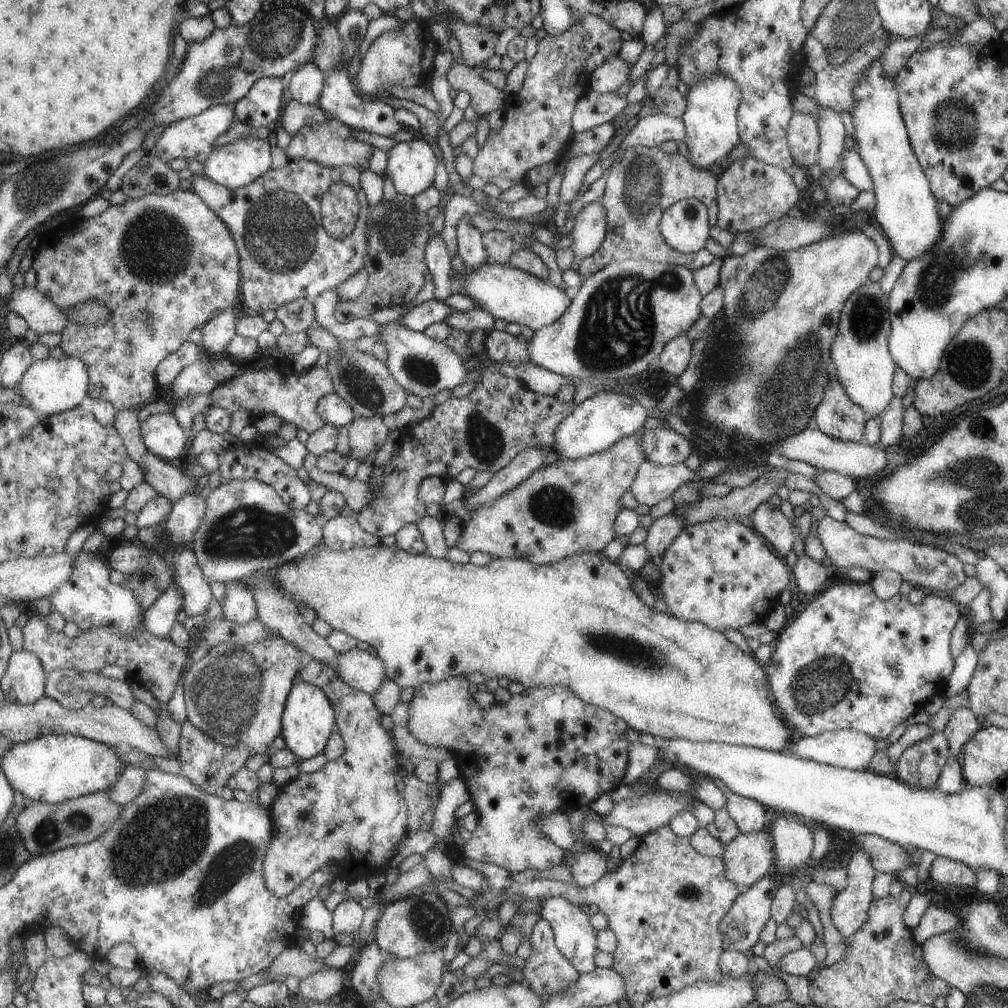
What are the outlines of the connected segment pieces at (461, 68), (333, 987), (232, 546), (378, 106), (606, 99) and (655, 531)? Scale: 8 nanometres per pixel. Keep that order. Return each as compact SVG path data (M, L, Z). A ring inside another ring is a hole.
M461 63L454 64L448 77L454 90L464 90L471 96L470 106L479 117L487 116L495 110L503 110L508 94L481 78L478 68Z
M327 968L300 981L297 996L317 1002L327 1002L343 988L341 968Z
M233 479L212 489L206 498L207 508L193 550L209 582L241 581L262 569L271 571L291 563L301 554L311 551L313 546L323 545L325 520L322 516L311 516L306 509L291 509L283 497L271 486L257 479Z
M349 61L341 63L329 76L326 77L324 92L317 106L325 112L325 116L334 117L337 122L348 124L357 130L375 132L381 136L392 137L399 132L402 124L397 120L396 109L388 106L385 102L366 101L353 92L351 76L349 76Z
M587 90L579 102L575 104L573 116L571 116L571 128L574 134L593 128L601 123L609 123L612 118L622 112L628 104L627 97L617 96L617 93L599 94L593 90Z
M673 513L652 519L643 542L651 560L657 561L673 539L682 531L684 522Z

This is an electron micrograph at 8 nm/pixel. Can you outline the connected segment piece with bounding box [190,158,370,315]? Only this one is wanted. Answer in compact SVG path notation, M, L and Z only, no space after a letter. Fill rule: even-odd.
M290 159L287 164L267 171L247 186L230 189L207 176L193 175L191 190L202 196L205 202L229 225L237 241L242 262L241 293L246 306L259 314L275 311L283 304L308 298L313 300L322 292L335 289L356 272L359 272L367 258L370 240L369 200L361 186L360 170L346 166L331 168L307 159ZM333 183L347 183L357 192L362 204L356 229L345 238L334 239L322 223L322 198Z

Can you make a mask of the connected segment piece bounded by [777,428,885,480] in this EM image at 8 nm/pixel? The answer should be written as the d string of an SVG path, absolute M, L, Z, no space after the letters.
M807 428L797 434L788 436L778 444L777 454L789 460L807 462L807 464L814 466L819 471L835 471L854 480L871 476L885 465L885 449L872 448L871 445L866 444L864 441L859 443L843 442L827 436L819 429Z

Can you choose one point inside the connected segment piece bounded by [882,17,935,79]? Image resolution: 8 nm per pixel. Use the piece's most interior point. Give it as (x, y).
(895, 54)

